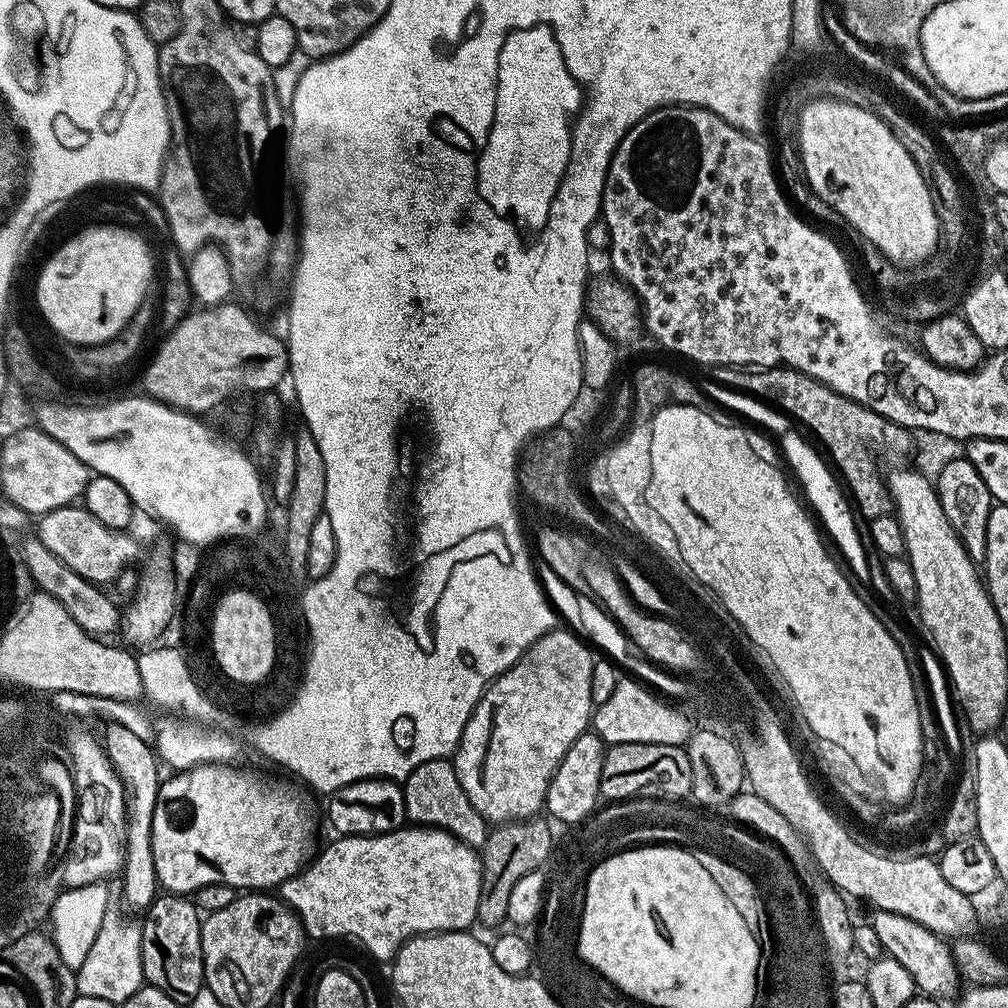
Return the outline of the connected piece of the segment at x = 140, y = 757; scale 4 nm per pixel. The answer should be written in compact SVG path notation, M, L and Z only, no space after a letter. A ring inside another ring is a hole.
M112 722L102 735L104 753L112 769L120 776L127 796L126 823L124 826L124 897L123 903L134 910L147 909L158 895L156 883L156 867L154 866L154 850L152 849L152 823L154 822L154 806L158 798L158 790L162 783L162 775L156 769L158 757L153 745L148 744L136 732L131 732L124 722Z

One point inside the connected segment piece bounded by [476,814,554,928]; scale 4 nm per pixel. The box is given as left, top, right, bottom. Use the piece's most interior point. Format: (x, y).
(514, 848)

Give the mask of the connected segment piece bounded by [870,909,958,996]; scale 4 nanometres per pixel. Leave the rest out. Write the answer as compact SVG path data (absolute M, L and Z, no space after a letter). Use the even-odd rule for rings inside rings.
M877 909L872 915L874 916L870 918L870 923L878 936L881 949L909 970L921 993L936 996L938 995L936 993L946 989L952 981L957 981L958 973L951 956L951 949L941 937L922 927L920 923L890 911Z

